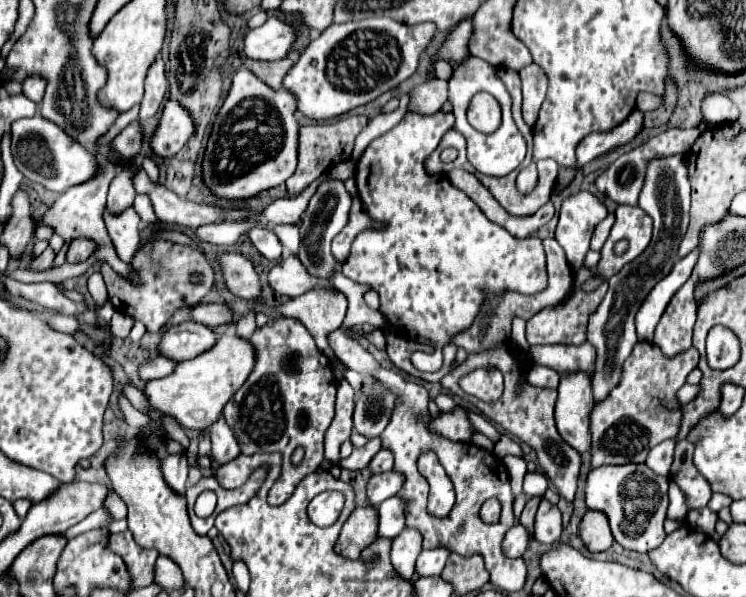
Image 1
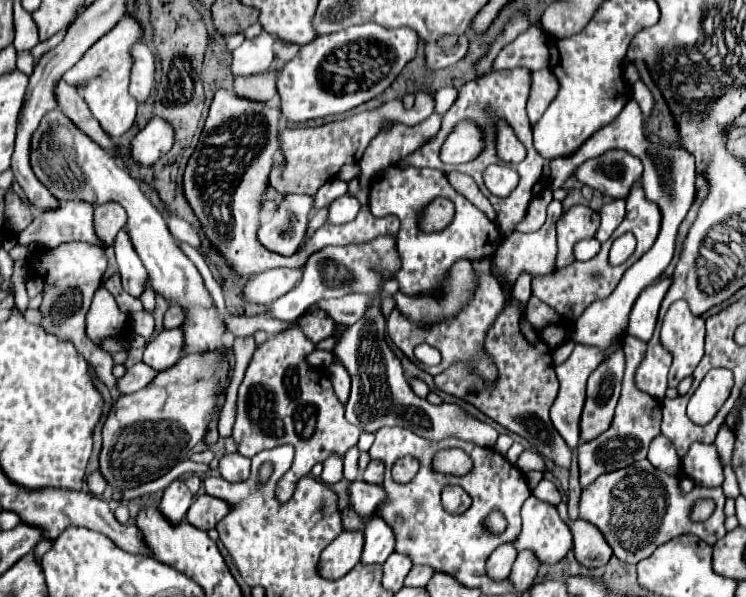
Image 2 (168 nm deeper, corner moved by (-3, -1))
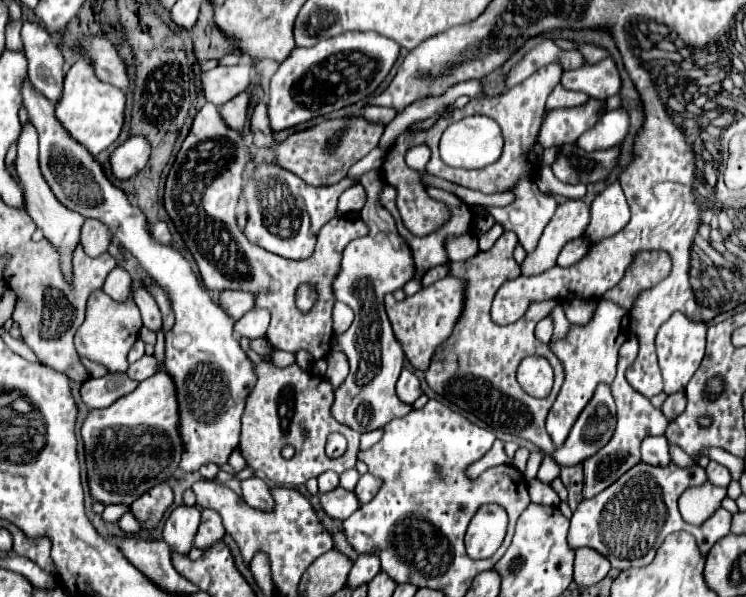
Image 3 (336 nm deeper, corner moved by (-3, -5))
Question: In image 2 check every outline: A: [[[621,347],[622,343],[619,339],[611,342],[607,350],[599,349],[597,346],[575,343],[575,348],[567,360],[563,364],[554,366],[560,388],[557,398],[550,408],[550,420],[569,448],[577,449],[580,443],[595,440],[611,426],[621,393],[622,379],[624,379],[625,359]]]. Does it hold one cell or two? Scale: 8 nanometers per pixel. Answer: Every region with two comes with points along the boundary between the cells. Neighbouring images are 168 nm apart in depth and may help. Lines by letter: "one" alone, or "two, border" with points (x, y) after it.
A: two, border (621, 348), (613, 350), (587, 378), (585, 399), (578, 424), (580, 442)

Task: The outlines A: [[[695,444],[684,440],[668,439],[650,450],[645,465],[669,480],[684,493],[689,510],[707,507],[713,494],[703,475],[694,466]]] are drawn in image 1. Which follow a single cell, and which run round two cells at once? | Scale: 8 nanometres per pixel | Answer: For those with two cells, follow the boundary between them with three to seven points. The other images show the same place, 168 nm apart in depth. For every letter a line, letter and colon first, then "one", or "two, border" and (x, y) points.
A: two, border (677, 440), (674, 444), (673, 457), (668, 471), (669, 475)

